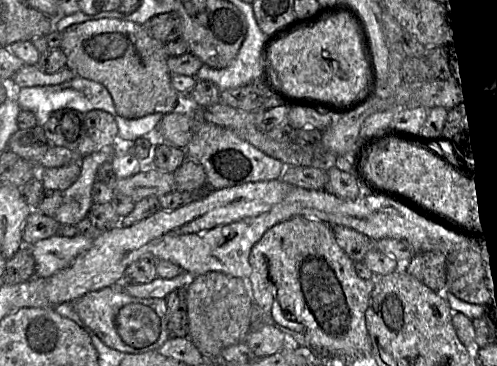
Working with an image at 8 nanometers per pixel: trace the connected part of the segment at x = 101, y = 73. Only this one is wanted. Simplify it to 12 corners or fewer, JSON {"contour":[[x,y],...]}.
{"contour":[[115,18],[61,32],[66,67],[122,118],[183,108],[165,43]]}

